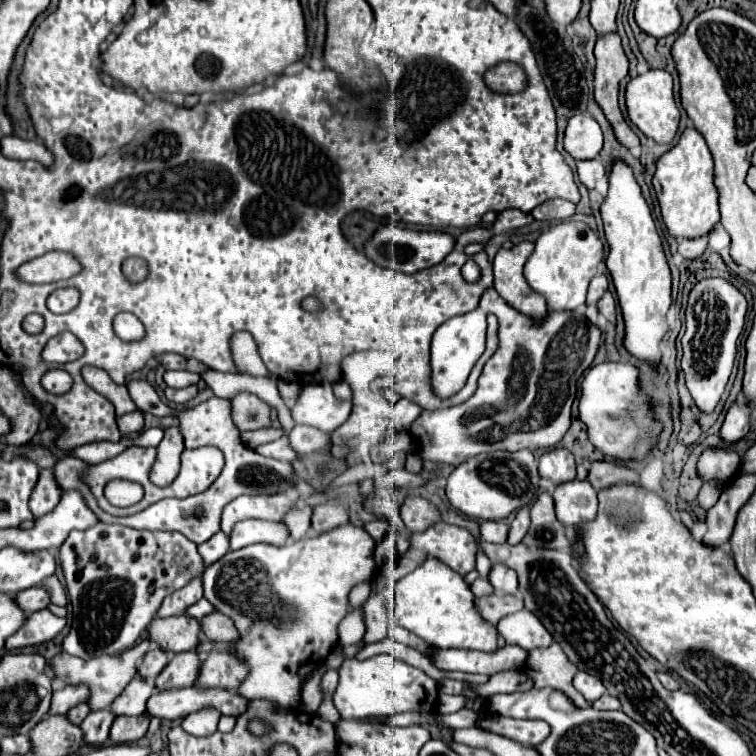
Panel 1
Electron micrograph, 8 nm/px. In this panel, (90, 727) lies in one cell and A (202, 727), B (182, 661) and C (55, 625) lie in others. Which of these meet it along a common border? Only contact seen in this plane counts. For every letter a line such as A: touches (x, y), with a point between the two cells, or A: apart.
A: apart
B: apart
C: apart

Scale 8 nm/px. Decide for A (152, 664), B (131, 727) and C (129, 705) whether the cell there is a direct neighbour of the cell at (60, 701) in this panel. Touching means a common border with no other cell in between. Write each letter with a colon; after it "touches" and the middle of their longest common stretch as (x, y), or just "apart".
A: apart
B: apart
C: apart

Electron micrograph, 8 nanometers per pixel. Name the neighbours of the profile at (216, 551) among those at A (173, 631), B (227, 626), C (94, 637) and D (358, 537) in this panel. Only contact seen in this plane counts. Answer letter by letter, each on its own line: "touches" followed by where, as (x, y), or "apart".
A: apart
B: apart
C: touches (200, 555)
D: touches (218, 559)

